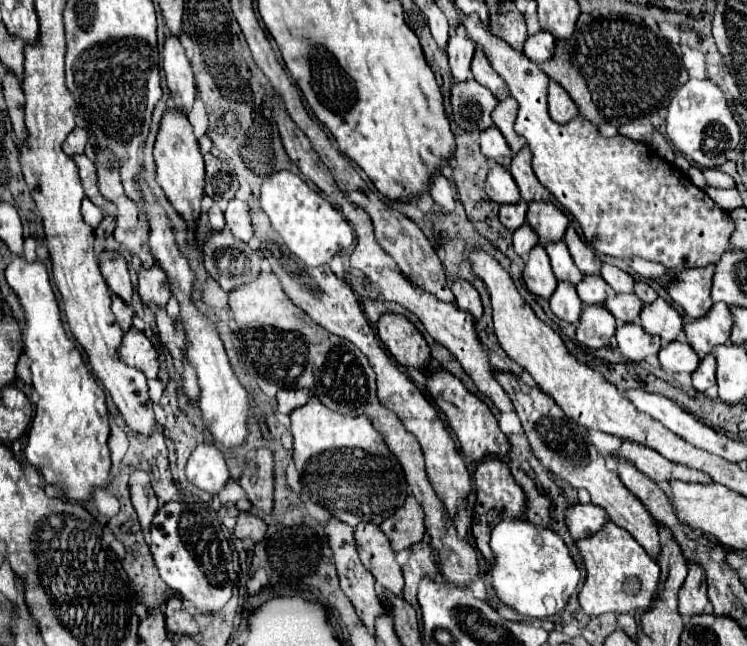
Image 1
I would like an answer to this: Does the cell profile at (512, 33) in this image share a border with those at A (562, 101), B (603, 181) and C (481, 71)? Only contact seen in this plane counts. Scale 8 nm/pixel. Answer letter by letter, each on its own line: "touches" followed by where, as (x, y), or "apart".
A: apart
B: touches (504, 41)
C: apart

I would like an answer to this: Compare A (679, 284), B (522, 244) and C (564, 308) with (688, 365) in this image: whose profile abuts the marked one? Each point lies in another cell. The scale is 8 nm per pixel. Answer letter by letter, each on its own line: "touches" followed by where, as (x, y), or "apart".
A: apart
B: apart
C: apart

